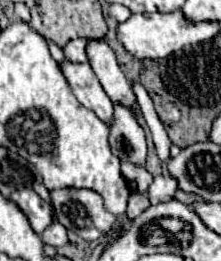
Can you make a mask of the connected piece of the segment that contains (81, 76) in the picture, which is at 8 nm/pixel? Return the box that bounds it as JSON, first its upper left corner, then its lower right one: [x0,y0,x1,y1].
[61,63,113,125]

